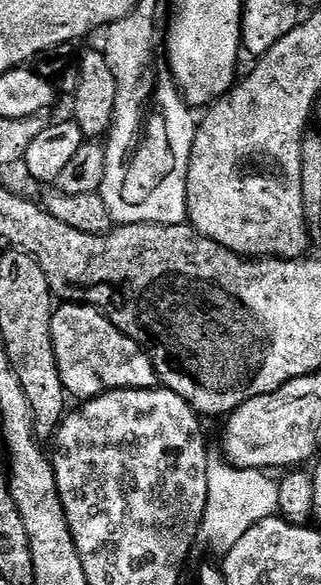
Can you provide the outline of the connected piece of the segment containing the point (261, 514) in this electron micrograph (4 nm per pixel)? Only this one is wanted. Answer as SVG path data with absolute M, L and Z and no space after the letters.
M211 455L208 462L208 502L202 525L198 527L197 543L217 554L225 554L236 546L236 542L240 542L240 538L244 538L256 522L264 522L277 513L278 480L257 468L238 468L218 456Z

